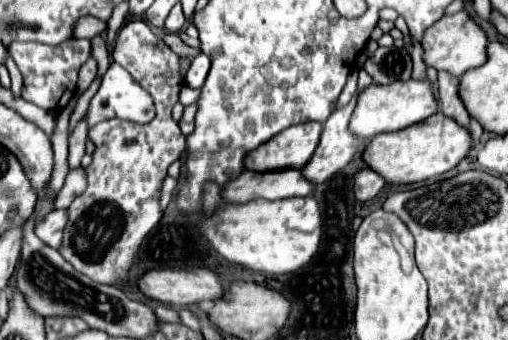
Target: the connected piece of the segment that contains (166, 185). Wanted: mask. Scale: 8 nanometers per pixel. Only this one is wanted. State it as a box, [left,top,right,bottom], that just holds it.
[161,176,177,210]

